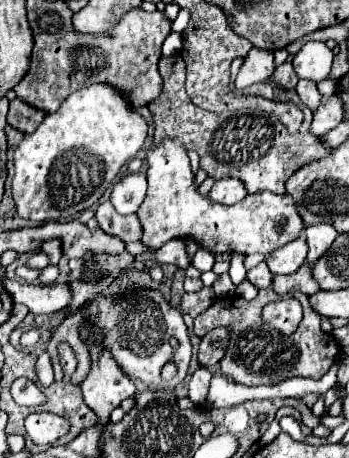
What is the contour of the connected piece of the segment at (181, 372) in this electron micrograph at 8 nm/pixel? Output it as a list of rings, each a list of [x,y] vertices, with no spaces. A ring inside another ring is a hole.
[[[144,289],[142,293],[134,293],[124,301],[114,301],[114,299],[102,299],[92,303],[88,309],[64,319],[64,323],[60,327],[54,329],[48,351],[52,353],[52,363],[54,363],[54,377],[56,381],[64,379],[64,369],[60,363],[60,353],[58,347],[60,343],[68,343],[76,355],[76,371],[72,373],[72,383],[80,385],[84,381],[84,377],[90,371],[90,355],[86,345],[82,343],[80,335],[78,335],[78,325],[80,323],[88,323],[92,329],[92,333],[96,333],[96,339],[104,341],[104,347],[108,347],[114,355],[114,359],[118,361],[118,365],[122,367],[122,371],[126,375],[130,375],[132,379],[140,379],[146,385],[158,385],[164,389],[172,389],[178,383],[182,383],[182,379],[186,377],[188,371],[188,363],[192,357],[192,345],[188,339],[188,331],[186,325],[182,321],[182,313],[178,309],[174,309],[162,295],[160,291],[150,291]],[[170,339],[178,341],[178,347],[174,349],[170,345]],[[166,363],[174,363],[176,365],[176,375],[170,381],[162,379],[162,367]]]

